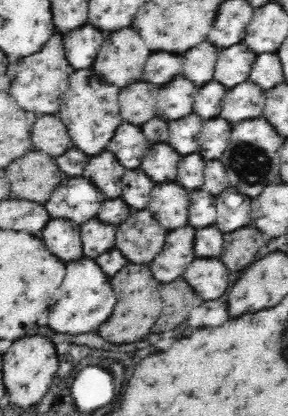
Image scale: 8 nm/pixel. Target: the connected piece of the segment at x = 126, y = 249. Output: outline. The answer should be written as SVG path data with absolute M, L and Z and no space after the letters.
M140 210L118 224L116 248L132 260L132 264L148 264L162 252L166 234L168 232L152 218L148 210Z

